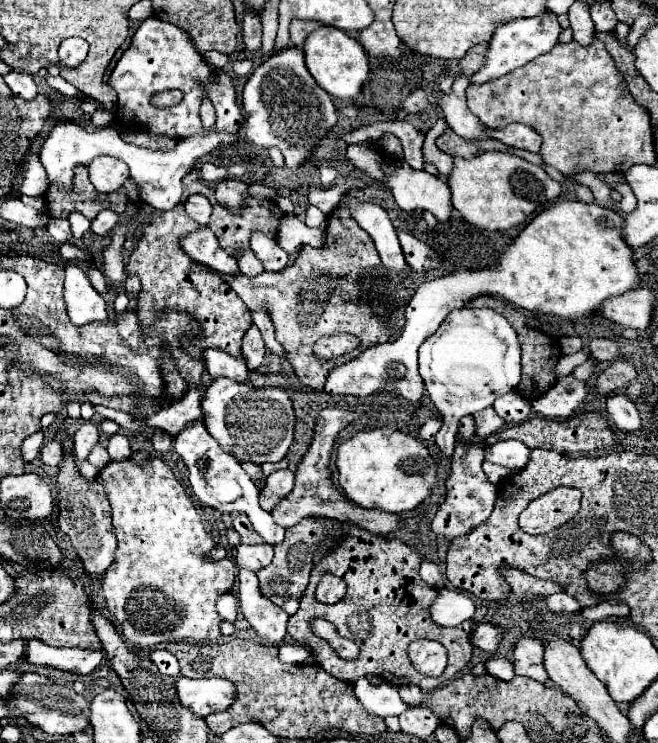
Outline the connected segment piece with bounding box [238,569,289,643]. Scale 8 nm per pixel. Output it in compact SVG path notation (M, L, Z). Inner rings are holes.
M241 569L238 579L239 603L243 617L257 631L259 637L265 637L271 643L281 641L287 633L289 615L259 591L256 573Z

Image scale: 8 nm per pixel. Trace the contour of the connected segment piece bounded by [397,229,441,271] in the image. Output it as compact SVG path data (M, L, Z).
M397 229L397 235L399 235L401 247L403 247L403 255L405 255L409 267L413 267L415 271L431 271L431 269L437 269L441 265L439 255L429 245L417 241L407 231L399 231Z

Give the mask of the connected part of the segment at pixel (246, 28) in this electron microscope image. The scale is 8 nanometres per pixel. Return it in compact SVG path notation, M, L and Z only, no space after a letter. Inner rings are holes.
M247 11L243 19L243 42L249 51L261 48L262 22L259 15L255 15L253 11Z

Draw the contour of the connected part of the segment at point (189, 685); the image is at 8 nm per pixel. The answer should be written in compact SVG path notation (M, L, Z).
M177 677L175 689L181 705L197 717L223 711L235 701L235 687L227 679Z

